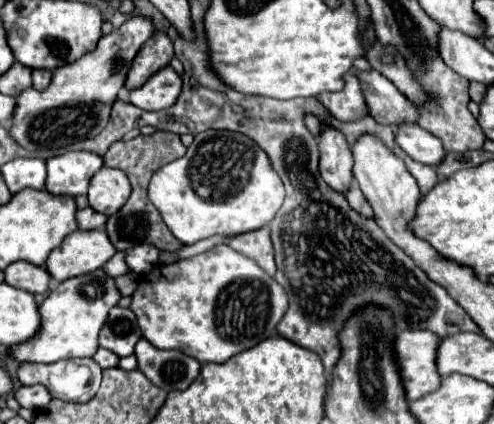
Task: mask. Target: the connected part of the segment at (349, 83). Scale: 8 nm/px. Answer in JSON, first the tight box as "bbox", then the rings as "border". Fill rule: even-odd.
{"bbox":[320,73,368,121],"border":[[[350,73],[350,75],[344,75],[344,81],[346,81],[346,87],[342,91],[320,95],[320,103],[338,121],[356,121],[366,117],[368,107],[364,101],[360,79],[354,73]]]}

